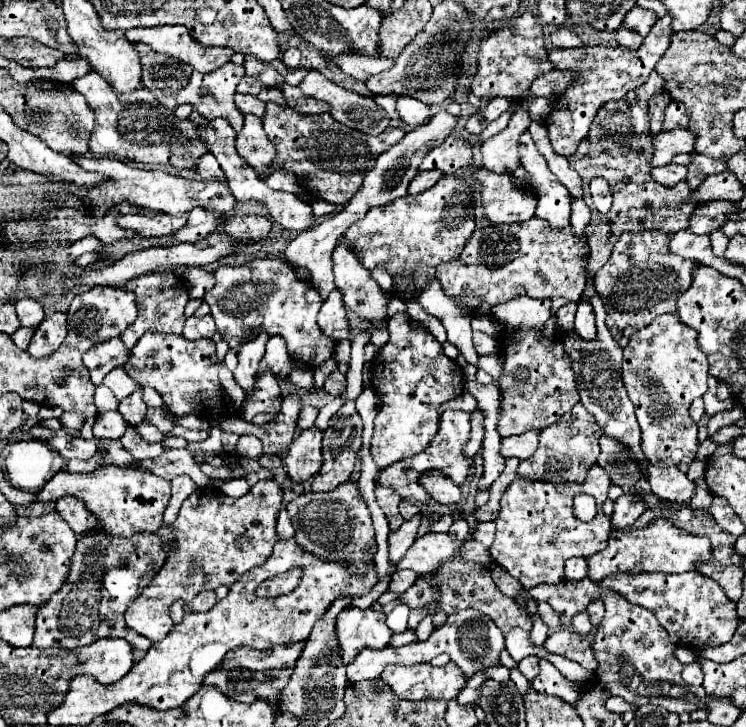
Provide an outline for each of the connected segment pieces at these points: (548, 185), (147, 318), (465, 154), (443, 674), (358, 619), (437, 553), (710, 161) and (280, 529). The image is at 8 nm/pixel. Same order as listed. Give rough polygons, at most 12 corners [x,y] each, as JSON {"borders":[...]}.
{"borders":[[[529,132],[519,154],[551,228],[569,226],[571,194],[549,170]],[[163,270],[125,282],[139,316],[121,334],[128,354],[145,332],[183,334],[183,278]],[[447,136],[421,170],[453,174],[473,164],[473,144]],[[447,662],[387,666],[399,698],[453,700],[467,678]],[[345,608],[337,640],[345,666],[363,648],[387,648],[393,632],[373,608]],[[449,534],[419,536],[397,569],[423,574],[461,546]],[[693,152],[687,184],[697,190],[707,176],[727,170],[727,158]],[[287,510],[279,512],[277,534],[279,538],[295,536]]]}

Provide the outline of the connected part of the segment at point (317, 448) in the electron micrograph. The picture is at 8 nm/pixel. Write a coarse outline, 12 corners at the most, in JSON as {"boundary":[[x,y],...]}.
{"boundary":[[319,430],[291,442],[283,458],[291,482],[307,482],[323,464]]}

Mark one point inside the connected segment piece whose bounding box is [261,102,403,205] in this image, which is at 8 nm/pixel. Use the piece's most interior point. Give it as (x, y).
(303, 144)

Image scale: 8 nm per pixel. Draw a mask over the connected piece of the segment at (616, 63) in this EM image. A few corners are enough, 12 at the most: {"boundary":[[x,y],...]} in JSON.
{"boundary":[[659,18],[639,50],[551,50],[581,78],[543,120],[553,148],[575,154],[599,106],[647,82],[673,36]]}

